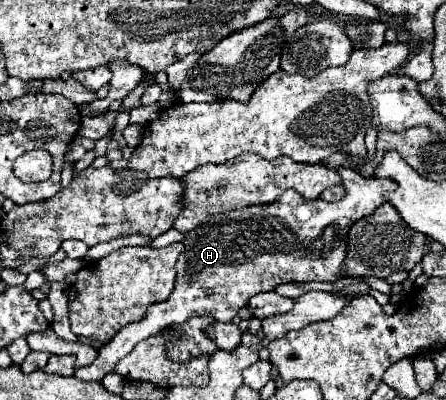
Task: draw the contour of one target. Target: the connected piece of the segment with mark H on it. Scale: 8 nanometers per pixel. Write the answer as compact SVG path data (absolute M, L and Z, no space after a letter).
M346 167L333 168L340 175L342 185L346 187L346 195L338 203L326 203L322 199L304 199L296 191L284 191L282 197L276 203L270 205L254 205L244 207L238 211L232 211L228 217L220 217L214 223L198 227L198 231L190 231L184 241L184 251L178 259L178 279L174 285L174 291L170 299L162 303L154 303L148 307L148 313L142 321L124 325L110 343L98 349L98 357L92 365L86 365L82 369L74 371L74 377L80 381L102 381L102 377L110 371L114 371L114 365L118 359L128 355L138 341L144 341L164 327L172 323L184 323L192 315L214 315L222 323L230 323L236 313L246 305L246 301L262 291L272 291L278 283L292 283L292 281L336 281L340 279L340 265L346 255L346 235L350 231L350 225L356 223L360 217L370 215L376 207L384 203L384 195L388 191L394 191L398 187L392 179L378 179L378 177L362 177L352 169Z

